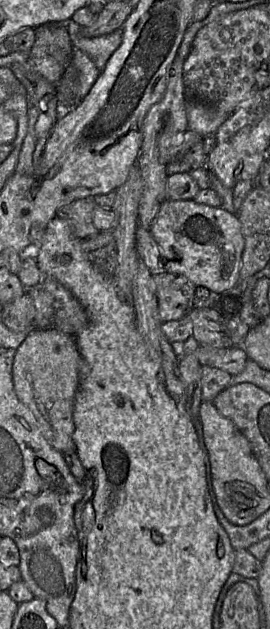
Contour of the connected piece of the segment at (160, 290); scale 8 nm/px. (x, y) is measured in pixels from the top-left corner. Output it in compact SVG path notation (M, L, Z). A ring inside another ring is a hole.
M162 273L153 276L153 280L162 323L180 319L195 307L196 285L186 277Z

